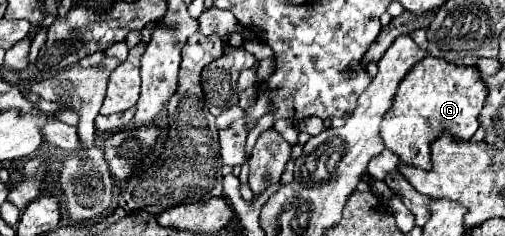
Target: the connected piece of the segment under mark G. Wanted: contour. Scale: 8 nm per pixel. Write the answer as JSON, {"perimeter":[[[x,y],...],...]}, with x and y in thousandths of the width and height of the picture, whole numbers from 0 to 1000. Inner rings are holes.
{"perimeter":[[[842,242],[802,335],[790,352],[778,453],[766,470],[754,521],[754,581],[762,623],[790,657],[794,691],[822,699],[830,716],[853,716],[850,614],[873,555],[889,555],[905,589],[933,589],[949,547],[949,479],[960,445],[968,377],[952,343],[945,284],[897,275],[881,250]]]}

